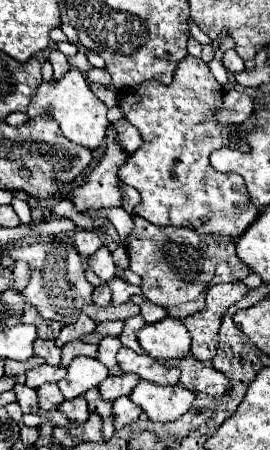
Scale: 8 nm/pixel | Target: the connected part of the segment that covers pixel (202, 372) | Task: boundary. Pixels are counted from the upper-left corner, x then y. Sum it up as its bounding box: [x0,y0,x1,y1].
[165,356,229,396]

